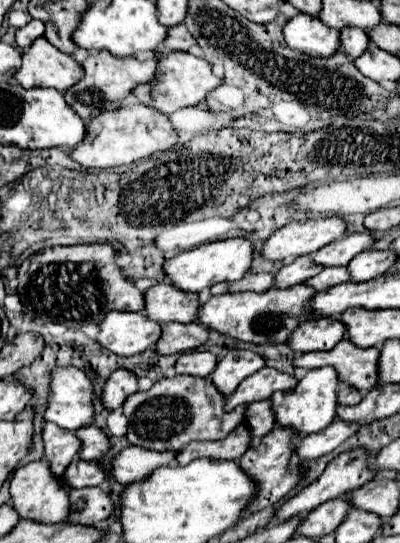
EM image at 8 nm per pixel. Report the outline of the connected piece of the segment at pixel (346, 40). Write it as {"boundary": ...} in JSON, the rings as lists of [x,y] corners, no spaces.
{"boundary":[[[361,28],[341,30],[341,48],[347,56],[351,56],[351,58],[361,56],[369,48],[369,44],[371,44],[371,40],[365,30],[361,30]]]}

